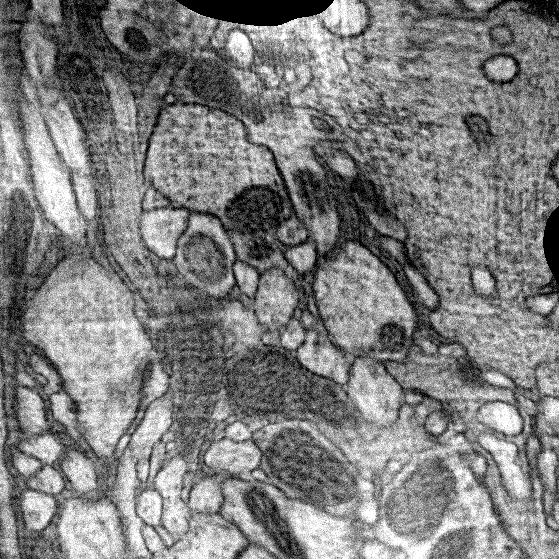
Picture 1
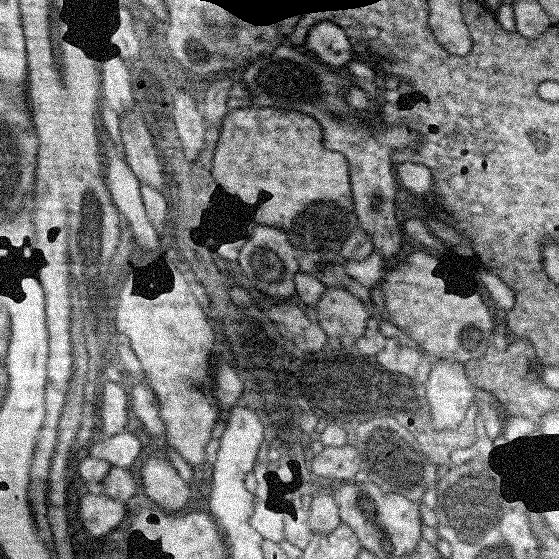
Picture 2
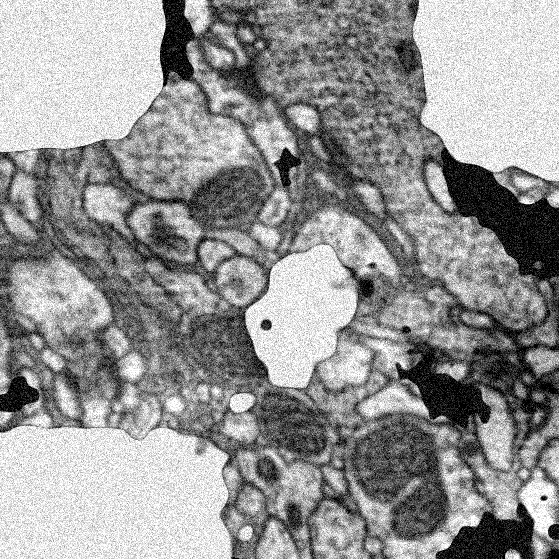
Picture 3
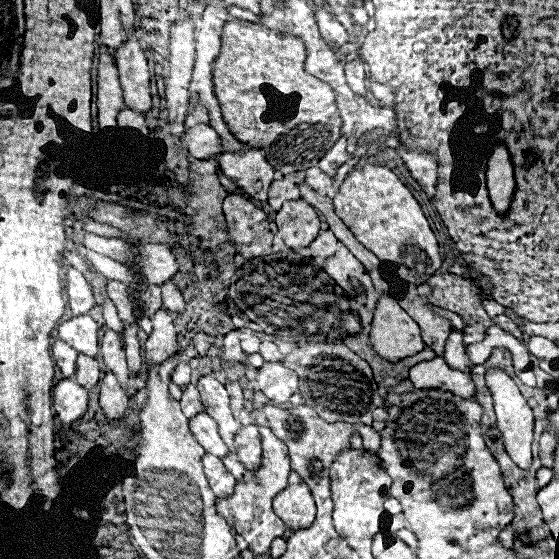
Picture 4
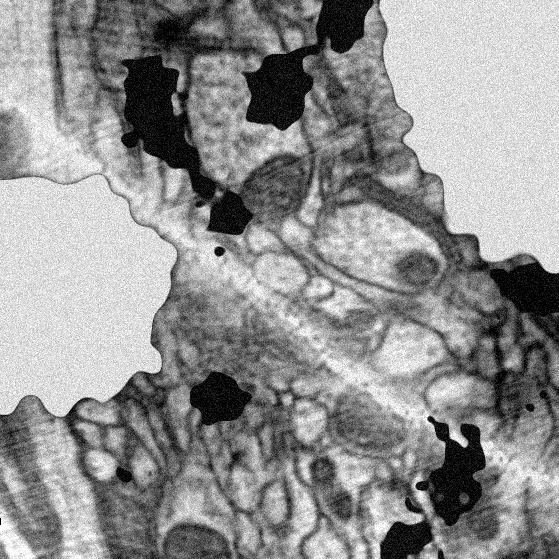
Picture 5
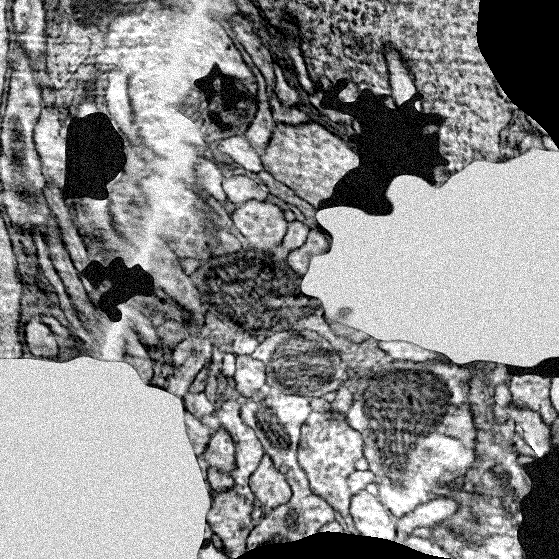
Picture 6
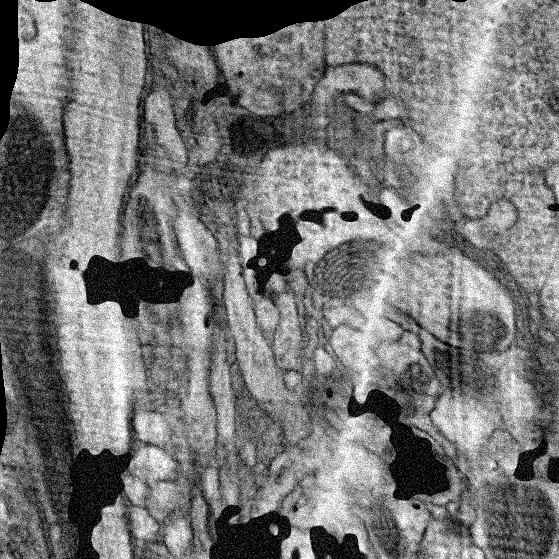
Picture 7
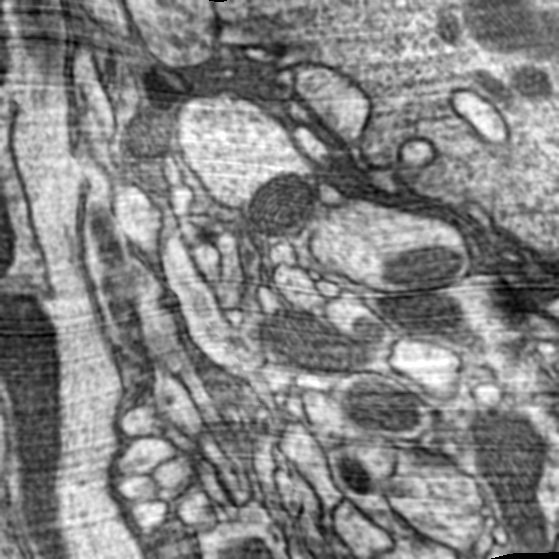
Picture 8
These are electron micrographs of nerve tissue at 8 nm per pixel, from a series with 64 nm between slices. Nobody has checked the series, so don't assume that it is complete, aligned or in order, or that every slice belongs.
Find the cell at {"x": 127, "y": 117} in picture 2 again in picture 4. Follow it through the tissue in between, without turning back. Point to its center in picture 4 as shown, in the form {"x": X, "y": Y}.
{"x": 132, "y": 62}

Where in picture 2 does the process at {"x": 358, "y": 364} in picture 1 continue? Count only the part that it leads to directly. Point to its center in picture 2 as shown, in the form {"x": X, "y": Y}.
{"x": 448, "y": 394}

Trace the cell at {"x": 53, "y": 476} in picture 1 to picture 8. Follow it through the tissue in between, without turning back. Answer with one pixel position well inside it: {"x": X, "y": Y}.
{"x": 176, "y": 476}

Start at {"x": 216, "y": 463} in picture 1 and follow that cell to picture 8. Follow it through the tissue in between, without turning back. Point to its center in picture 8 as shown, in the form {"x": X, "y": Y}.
{"x": 327, "y": 414}

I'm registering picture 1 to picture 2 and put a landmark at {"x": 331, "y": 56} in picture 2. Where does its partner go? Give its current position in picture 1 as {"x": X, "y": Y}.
{"x": 239, "y": 60}

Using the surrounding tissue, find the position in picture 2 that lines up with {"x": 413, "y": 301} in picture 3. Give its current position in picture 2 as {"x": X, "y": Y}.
{"x": 501, "y": 351}

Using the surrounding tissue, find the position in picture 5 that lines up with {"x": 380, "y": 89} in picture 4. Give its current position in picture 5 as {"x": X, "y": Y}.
{"x": 347, "y": 101}

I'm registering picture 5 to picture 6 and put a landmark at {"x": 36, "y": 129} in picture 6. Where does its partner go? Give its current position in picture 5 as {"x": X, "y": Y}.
{"x": 97, "y": 133}

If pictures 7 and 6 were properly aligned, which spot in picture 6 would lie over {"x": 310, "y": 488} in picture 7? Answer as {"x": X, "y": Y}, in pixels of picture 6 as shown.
{"x": 207, "y": 375}

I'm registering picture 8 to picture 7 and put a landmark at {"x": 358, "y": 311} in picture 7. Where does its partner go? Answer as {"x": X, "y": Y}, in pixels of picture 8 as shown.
{"x": 291, "y": 247}

